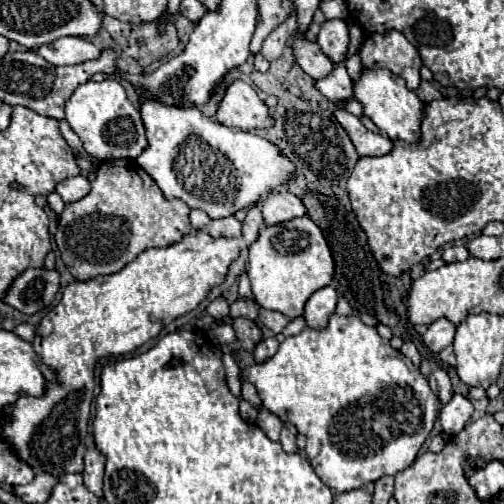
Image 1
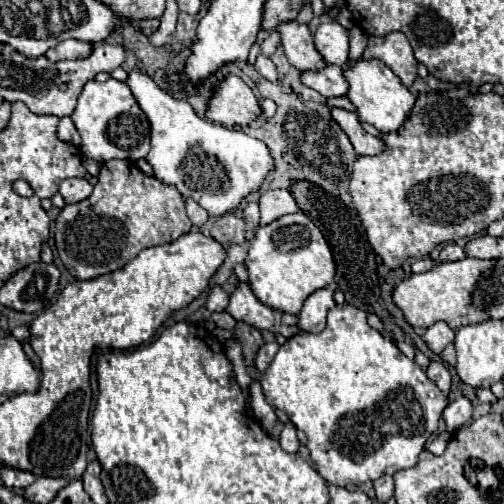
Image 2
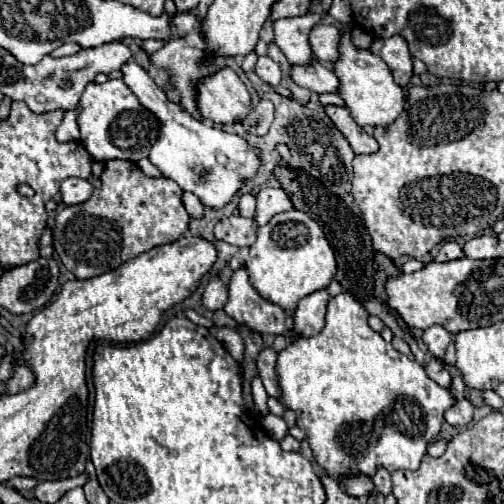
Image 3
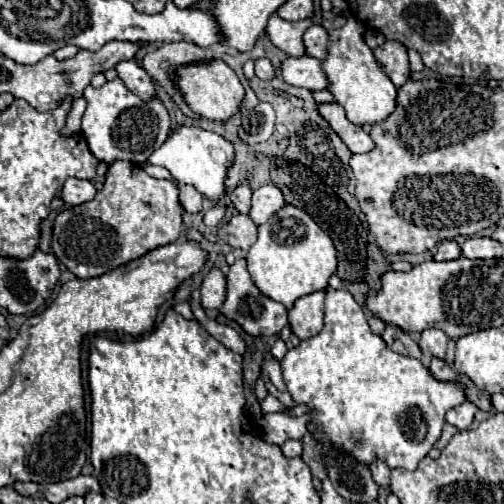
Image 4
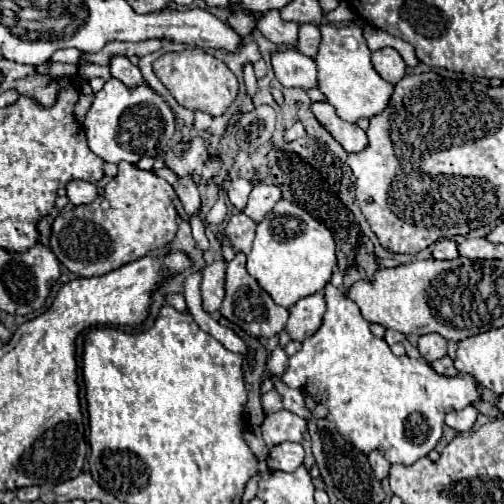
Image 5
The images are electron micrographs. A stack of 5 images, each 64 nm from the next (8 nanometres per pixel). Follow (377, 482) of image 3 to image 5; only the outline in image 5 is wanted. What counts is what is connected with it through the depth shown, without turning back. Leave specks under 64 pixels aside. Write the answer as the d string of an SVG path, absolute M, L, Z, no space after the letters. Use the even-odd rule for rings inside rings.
M372 452L372 454L368 456L368 462L370 462L370 466L372 466L372 470L374 470L374 476L376 476L378 480L384 480L384 478L388 476L390 464L388 464L388 460L384 460L384 456L380 456L380 452Z

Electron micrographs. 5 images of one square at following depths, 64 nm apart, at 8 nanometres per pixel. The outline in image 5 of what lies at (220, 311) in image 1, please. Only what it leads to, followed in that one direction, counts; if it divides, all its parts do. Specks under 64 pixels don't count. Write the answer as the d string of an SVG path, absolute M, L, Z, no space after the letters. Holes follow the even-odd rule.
M212 262L202 272L202 306L206 312L216 312L224 300L224 274L226 274L226 262Z

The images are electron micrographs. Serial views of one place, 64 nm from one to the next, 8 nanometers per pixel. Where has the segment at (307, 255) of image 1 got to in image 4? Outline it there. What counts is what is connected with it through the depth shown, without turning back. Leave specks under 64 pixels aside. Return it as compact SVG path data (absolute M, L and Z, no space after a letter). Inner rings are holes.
M286 206L266 224L258 226L258 240L248 250L248 272L256 288L290 310L294 302L306 294L324 290L336 272L336 248L328 234L300 208Z

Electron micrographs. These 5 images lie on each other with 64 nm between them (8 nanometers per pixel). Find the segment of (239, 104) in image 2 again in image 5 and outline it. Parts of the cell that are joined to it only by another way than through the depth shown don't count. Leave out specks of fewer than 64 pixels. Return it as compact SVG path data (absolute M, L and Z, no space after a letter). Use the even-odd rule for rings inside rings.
M200 48L184 52L168 52L154 62L154 70L162 80L162 84L172 92L172 96L184 108L194 112L200 110L210 116L222 116L238 96L238 80L230 72L230 68L222 60L206 54Z

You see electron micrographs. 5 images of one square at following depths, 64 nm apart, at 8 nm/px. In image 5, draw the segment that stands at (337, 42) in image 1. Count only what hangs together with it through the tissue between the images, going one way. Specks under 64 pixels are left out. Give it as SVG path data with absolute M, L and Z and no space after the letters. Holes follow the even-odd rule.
M302 24L300 26L300 36L298 36L298 50L310 58L314 58L318 54L318 46L320 46L322 34L320 28L316 24Z

